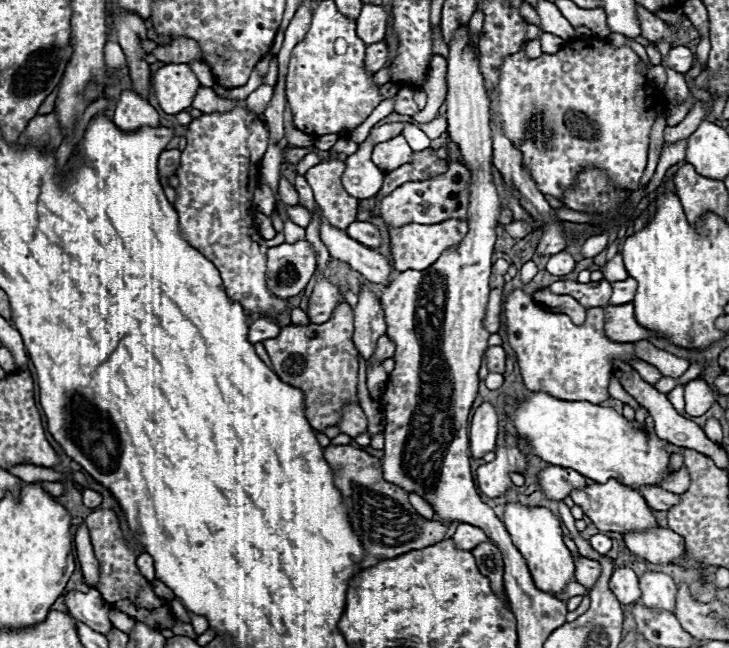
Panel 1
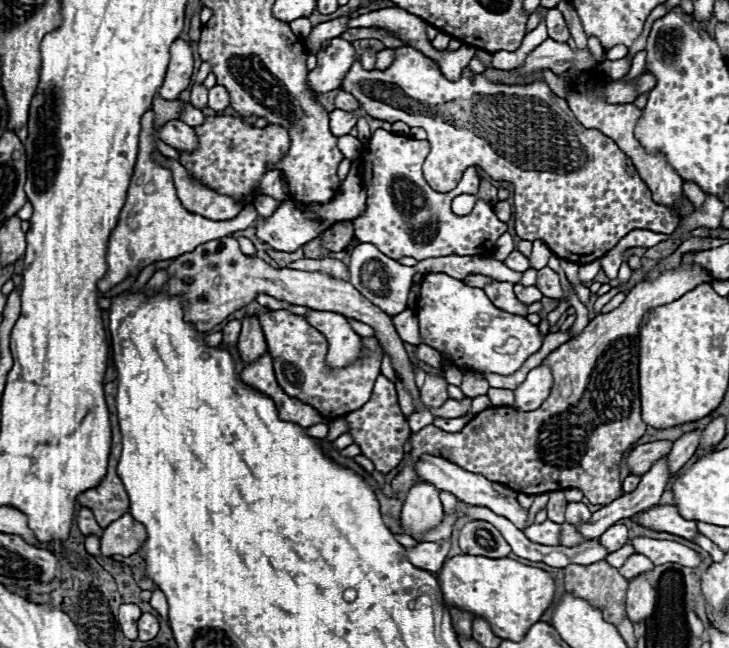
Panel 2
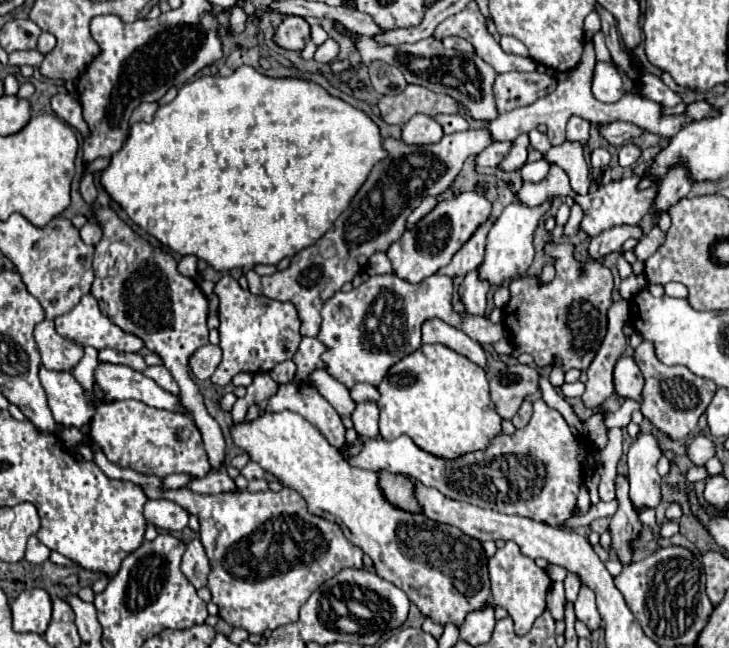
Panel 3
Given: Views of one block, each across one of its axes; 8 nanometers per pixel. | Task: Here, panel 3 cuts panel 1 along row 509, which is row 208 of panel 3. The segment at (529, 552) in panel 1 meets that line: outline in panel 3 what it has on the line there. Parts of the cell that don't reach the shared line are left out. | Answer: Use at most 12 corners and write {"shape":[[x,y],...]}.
{"shape":[[550,202],[506,206],[494,222],[480,280],[526,274],[532,234]]}

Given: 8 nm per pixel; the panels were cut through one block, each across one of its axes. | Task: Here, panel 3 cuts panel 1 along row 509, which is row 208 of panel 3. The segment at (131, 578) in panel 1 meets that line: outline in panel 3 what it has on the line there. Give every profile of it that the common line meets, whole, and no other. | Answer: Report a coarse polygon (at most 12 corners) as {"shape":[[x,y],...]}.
{"shape":[[94,210],[102,244],[130,246],[92,294],[144,340],[180,386],[212,468],[224,436],[188,376],[208,344],[208,302],[114,210]]}

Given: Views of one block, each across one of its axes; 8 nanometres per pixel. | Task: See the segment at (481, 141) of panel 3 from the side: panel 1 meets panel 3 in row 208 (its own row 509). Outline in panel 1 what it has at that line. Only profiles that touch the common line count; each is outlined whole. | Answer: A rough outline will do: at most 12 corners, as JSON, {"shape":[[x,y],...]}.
{"shape":[[328,446],[348,522],[366,550],[358,568],[432,546],[424,520],[382,478],[380,458]]}

